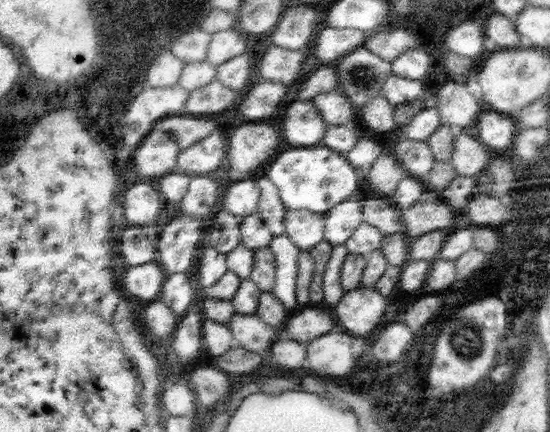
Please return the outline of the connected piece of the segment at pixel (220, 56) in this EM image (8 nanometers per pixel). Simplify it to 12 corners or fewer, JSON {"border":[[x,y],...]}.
{"border":[[237,28],[212,34],[206,61],[217,68],[249,52]]}

